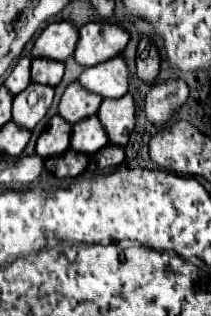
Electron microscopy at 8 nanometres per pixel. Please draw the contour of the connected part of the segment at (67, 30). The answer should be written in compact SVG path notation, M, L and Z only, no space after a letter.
M69 21L49 23L37 37L31 55L65 61L67 57L73 55L77 39L79 39L79 31L73 23L69 23Z

